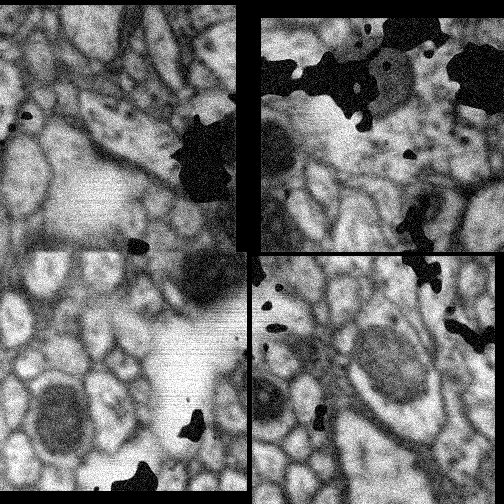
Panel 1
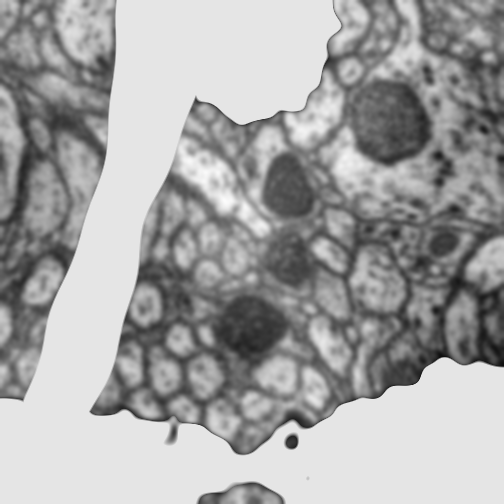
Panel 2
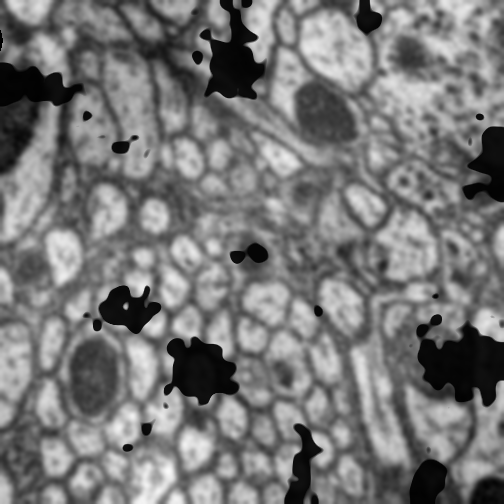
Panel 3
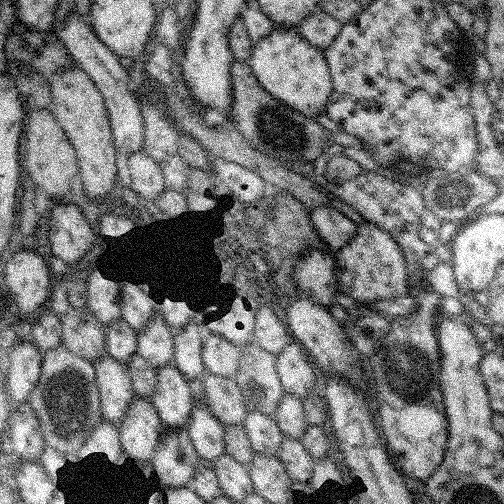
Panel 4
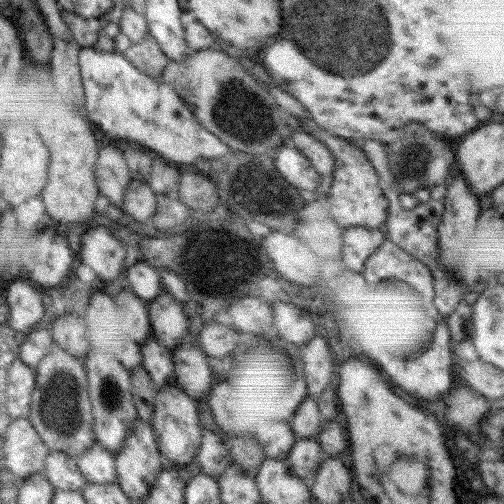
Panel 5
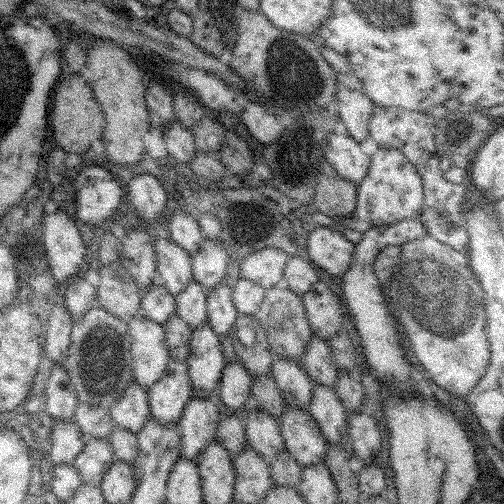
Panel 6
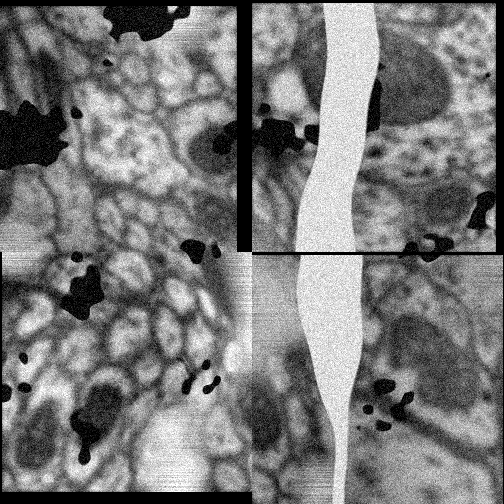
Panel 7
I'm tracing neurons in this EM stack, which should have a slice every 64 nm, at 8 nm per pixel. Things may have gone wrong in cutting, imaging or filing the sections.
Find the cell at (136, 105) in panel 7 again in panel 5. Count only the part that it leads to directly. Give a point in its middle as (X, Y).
(149, 58)

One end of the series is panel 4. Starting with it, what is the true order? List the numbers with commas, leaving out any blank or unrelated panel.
4, 3, 6, 2, 1, 5, 7

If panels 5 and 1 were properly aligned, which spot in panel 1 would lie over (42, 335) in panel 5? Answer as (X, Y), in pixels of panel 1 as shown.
(36, 359)

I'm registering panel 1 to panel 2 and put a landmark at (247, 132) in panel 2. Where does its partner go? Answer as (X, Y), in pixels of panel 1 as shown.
(177, 97)

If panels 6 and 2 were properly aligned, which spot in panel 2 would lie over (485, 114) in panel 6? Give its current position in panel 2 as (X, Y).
(479, 228)

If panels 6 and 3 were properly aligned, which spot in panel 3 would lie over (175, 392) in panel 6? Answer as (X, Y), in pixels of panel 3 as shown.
(170, 424)

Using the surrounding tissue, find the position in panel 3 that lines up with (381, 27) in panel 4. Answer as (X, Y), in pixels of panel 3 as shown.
(432, 16)

